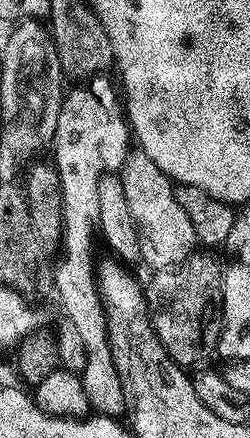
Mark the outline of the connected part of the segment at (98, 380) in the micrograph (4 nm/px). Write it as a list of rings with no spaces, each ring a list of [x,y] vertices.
[[[94,78],[88,85],[77,85],[74,91],[72,88],[66,94],[61,104],[57,133],[51,144],[51,159],[59,173],[65,218],[65,252],[61,260],[56,260],[53,285],[55,299],[61,302],[66,317],[73,322],[76,342],[85,357],[81,380],[83,389],[87,389],[90,408],[98,415],[121,417],[127,411],[125,394],[123,381],[119,381],[119,369],[115,369],[115,357],[111,357],[109,317],[97,282],[99,259],[93,256],[93,231],[95,235],[95,224],[100,215],[99,183],[103,176],[120,172],[131,150],[131,128],[119,106],[118,96],[116,99],[112,89],[105,87],[101,79],[104,78]]]

